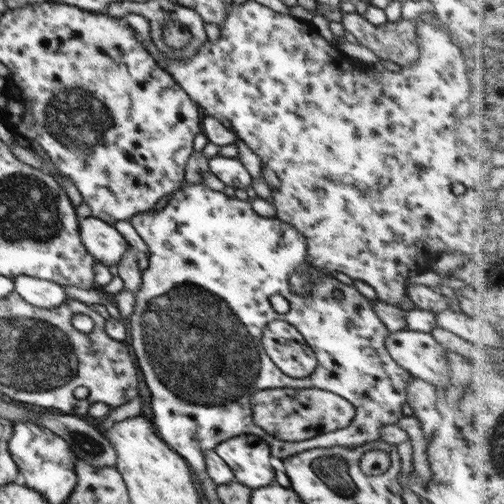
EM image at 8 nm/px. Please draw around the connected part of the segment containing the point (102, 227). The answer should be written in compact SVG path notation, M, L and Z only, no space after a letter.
M79 218L79 236L82 244L96 262L106 266L117 266L128 251L129 244L116 230L98 218Z

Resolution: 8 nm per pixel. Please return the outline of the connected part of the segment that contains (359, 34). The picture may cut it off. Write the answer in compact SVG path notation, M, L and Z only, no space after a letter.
M356 12L343 13L341 23L362 46L372 50L381 60L391 60L402 68L408 68L420 57L418 40L412 36L415 20L401 18L375 26Z

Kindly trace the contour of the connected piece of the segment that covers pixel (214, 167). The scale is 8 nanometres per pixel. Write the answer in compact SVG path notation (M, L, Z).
M223 152L208 160L212 174L226 186L232 186L234 190L246 190L253 183L252 176L236 156L228 156Z

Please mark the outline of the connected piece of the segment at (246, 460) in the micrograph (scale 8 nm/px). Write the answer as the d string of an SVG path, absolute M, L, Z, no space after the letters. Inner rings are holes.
M238 436L215 446L218 456L234 470L240 484L260 488L274 482L274 468L270 466L270 448L262 438Z

